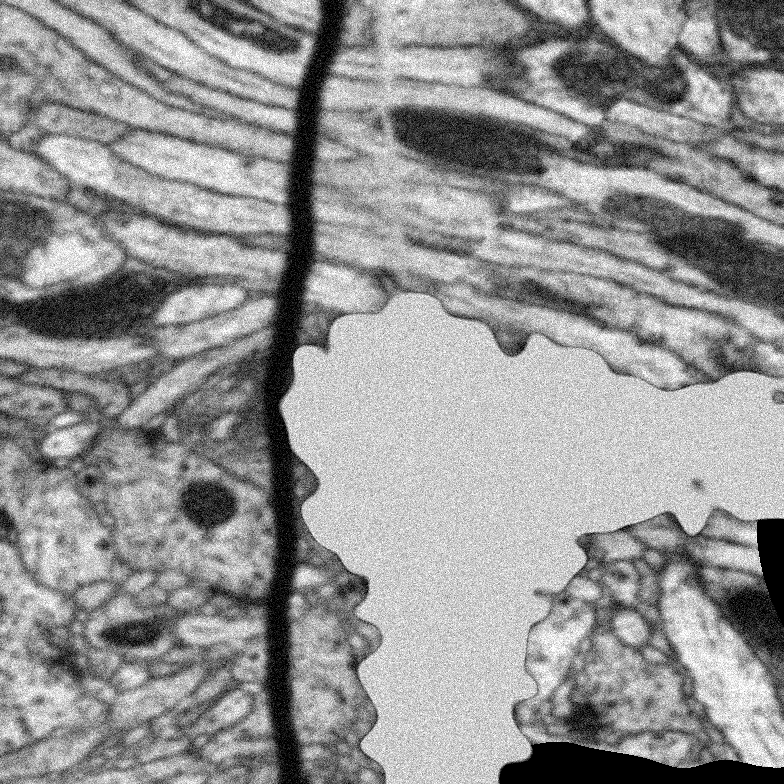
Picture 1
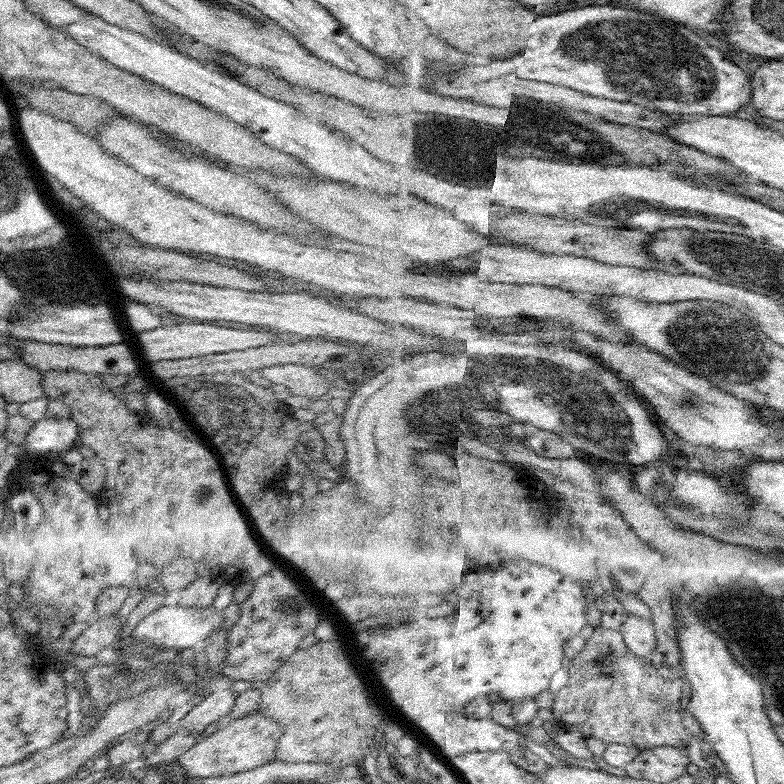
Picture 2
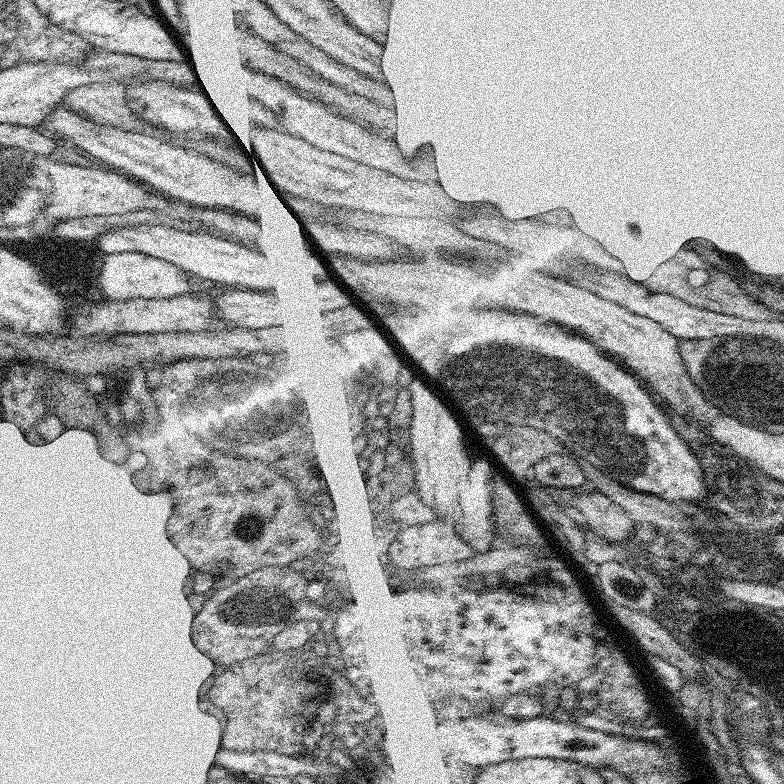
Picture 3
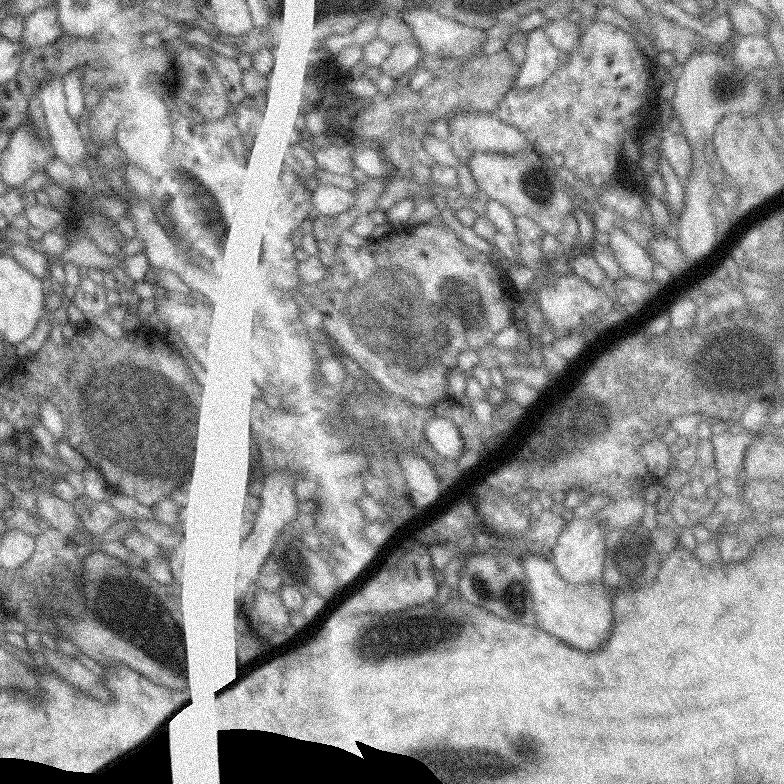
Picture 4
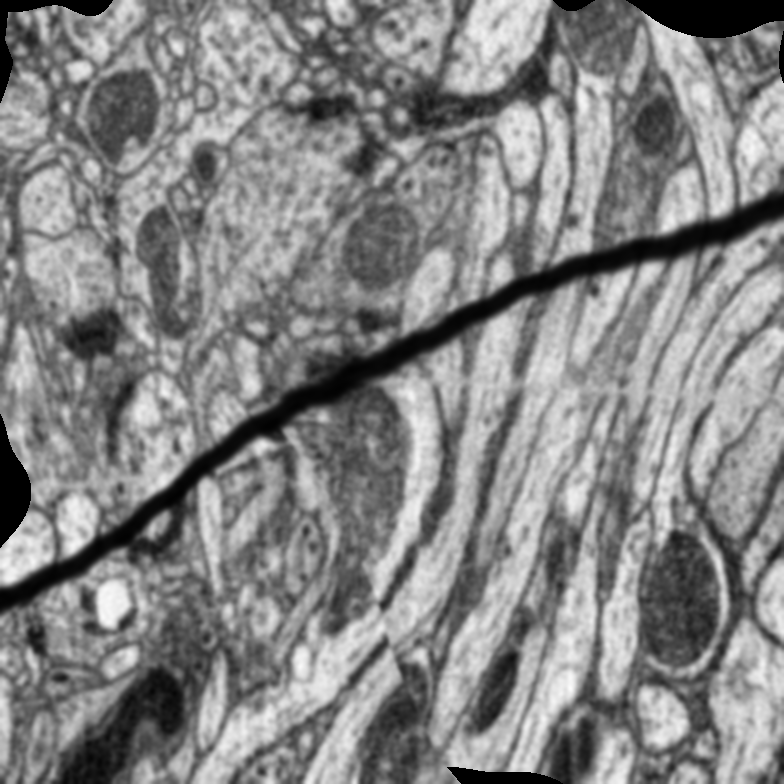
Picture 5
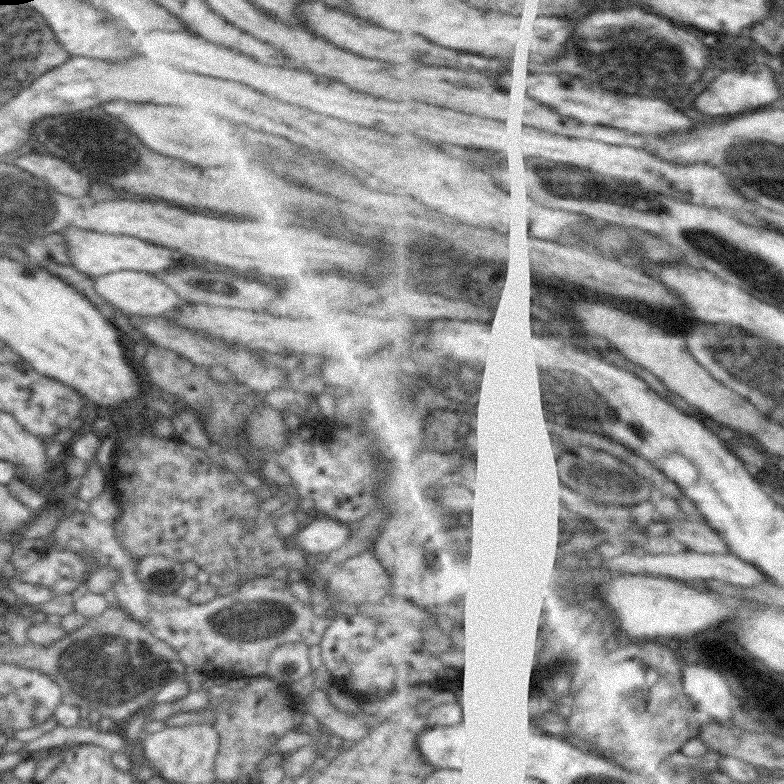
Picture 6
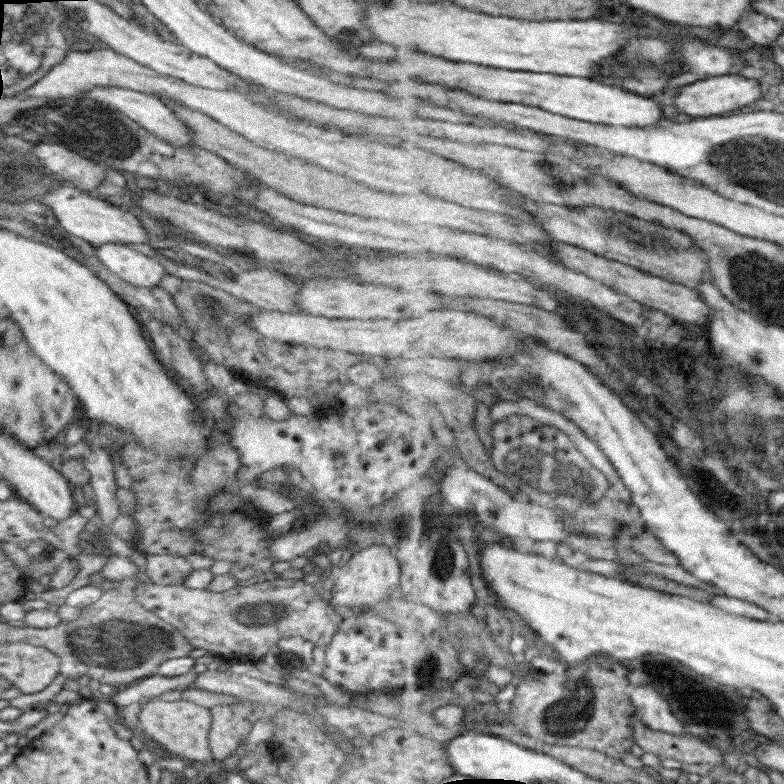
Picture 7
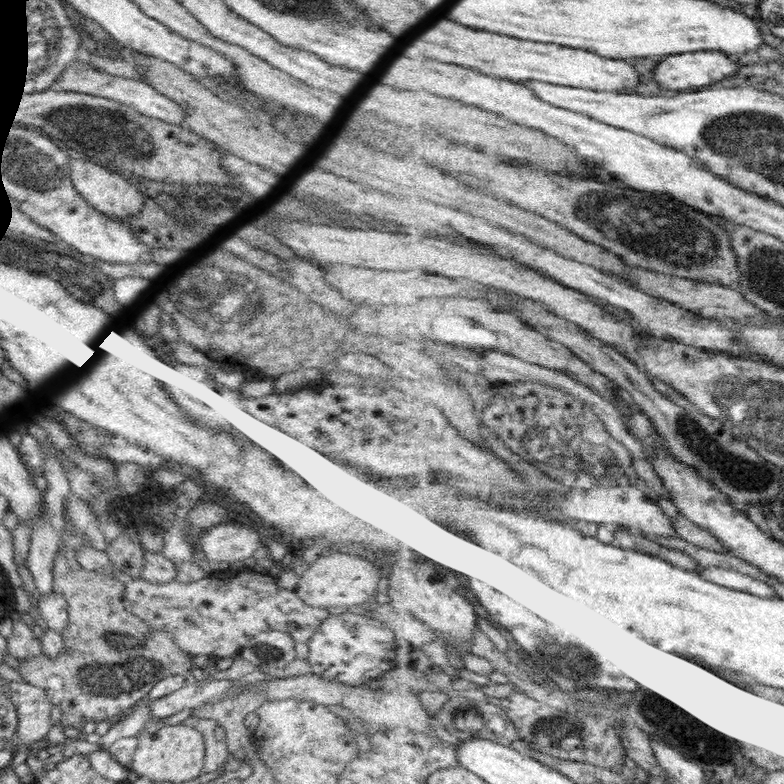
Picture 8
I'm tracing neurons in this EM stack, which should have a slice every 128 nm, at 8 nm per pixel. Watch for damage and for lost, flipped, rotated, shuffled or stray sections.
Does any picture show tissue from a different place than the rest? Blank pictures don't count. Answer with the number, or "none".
4

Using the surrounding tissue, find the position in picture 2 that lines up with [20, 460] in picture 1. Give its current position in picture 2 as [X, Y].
[20, 450]

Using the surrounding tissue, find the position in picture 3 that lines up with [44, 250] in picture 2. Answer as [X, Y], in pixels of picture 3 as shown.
[38, 239]

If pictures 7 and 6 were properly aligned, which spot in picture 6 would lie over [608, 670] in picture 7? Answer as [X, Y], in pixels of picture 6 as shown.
[663, 661]

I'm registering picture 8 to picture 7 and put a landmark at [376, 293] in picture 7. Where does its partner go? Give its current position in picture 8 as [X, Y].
[374, 272]

